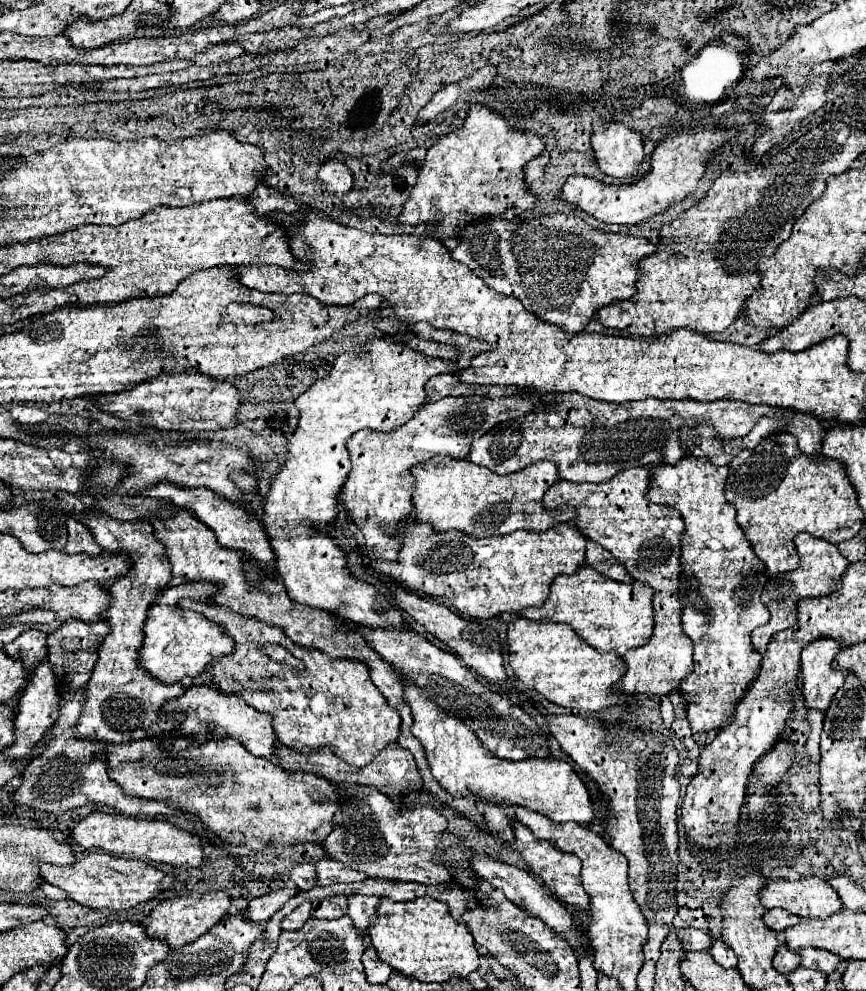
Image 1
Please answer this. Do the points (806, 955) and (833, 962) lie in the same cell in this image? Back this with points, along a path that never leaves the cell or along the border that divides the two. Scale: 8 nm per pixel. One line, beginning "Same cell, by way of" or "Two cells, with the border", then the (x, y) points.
Same cell, by way of (824, 960)

